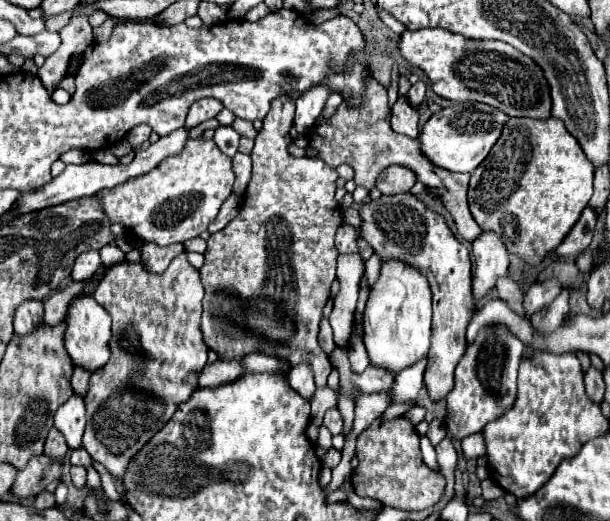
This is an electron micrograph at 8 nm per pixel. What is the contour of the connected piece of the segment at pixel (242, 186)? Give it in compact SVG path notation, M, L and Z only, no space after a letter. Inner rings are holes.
M237 152L232 158L235 173L233 192L239 196L245 194L252 174L252 161L249 155Z

